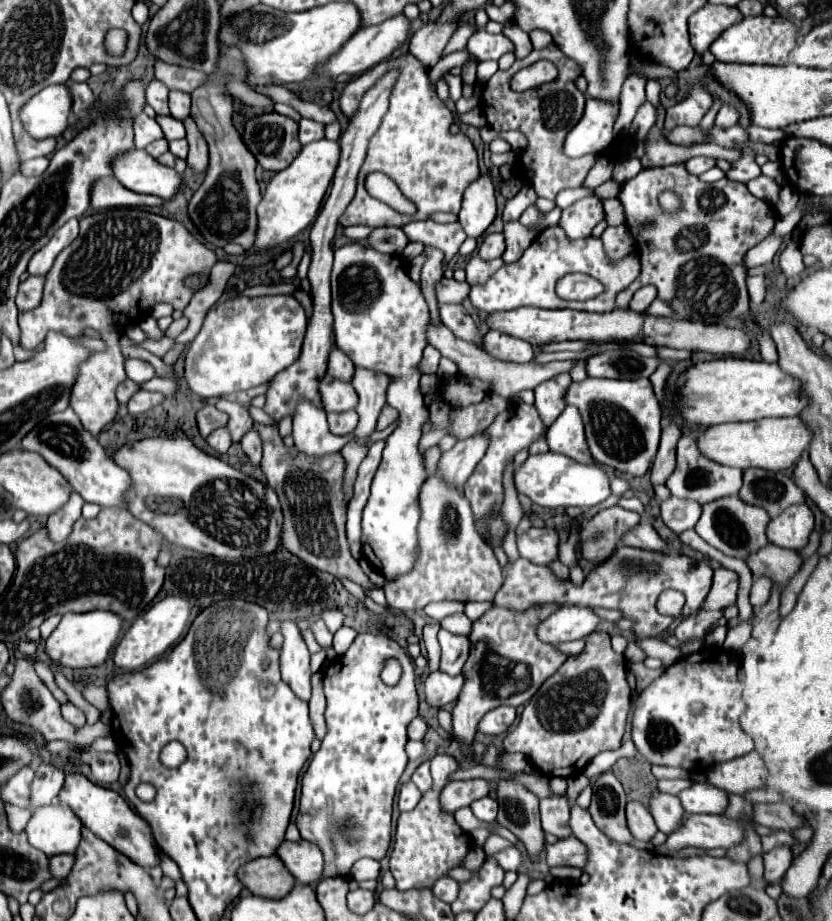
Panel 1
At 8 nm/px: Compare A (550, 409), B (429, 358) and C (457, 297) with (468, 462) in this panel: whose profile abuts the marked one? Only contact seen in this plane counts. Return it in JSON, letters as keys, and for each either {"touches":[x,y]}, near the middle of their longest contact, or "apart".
{"A":"apart","B":"apart","C":"apart"}

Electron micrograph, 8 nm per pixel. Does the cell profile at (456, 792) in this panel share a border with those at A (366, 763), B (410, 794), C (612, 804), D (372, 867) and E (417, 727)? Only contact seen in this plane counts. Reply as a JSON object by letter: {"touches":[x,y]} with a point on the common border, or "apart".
{"A":"apart","B":"apart","C":"apart","D":"apart","E":"apart"}

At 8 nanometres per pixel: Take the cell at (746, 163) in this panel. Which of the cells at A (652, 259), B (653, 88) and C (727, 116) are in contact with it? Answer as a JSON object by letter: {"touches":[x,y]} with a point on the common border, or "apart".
{"A":{"touches":[735,181]},"B":{"touches":[739,157]},"C":"apart"}

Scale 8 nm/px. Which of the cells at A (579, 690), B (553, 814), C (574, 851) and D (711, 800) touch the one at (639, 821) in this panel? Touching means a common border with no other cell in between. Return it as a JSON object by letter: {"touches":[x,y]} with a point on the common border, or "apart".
{"A":"apart","B":"apart","C":"apart","D":"apart"}

